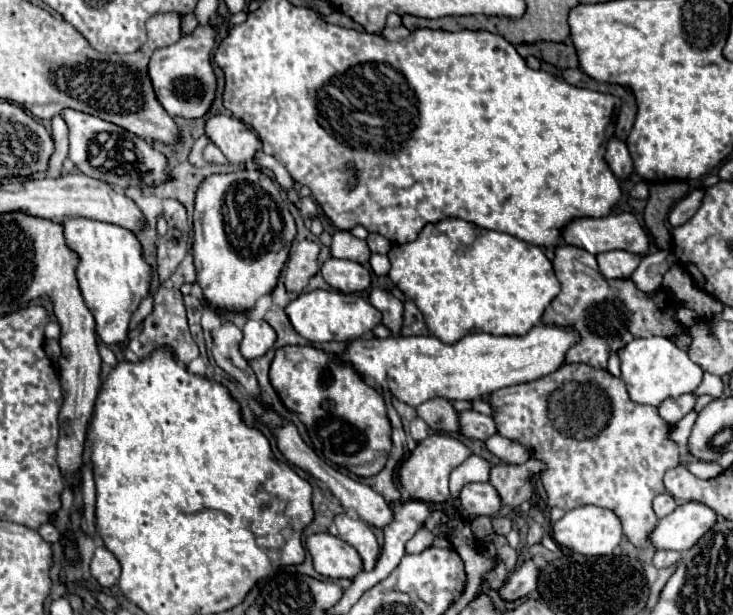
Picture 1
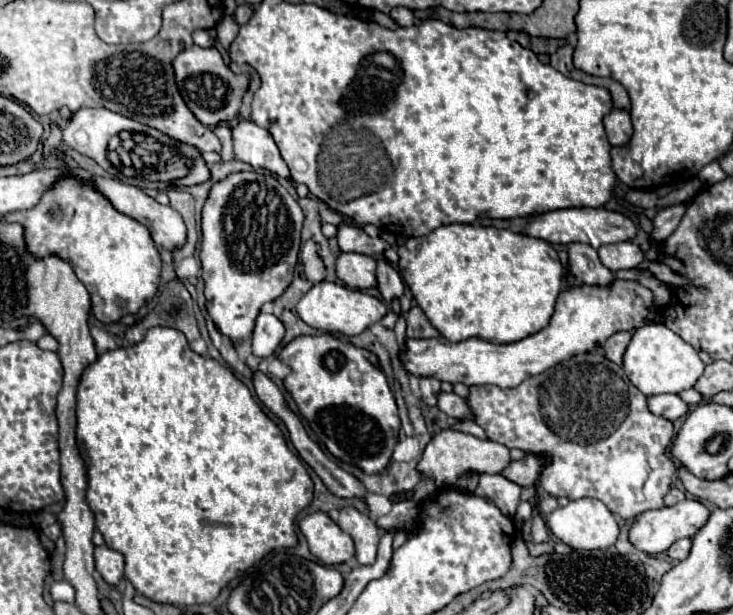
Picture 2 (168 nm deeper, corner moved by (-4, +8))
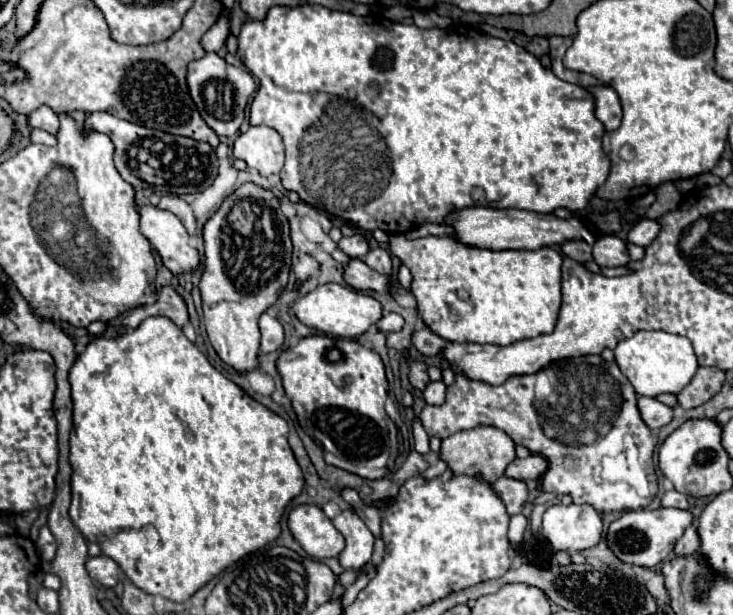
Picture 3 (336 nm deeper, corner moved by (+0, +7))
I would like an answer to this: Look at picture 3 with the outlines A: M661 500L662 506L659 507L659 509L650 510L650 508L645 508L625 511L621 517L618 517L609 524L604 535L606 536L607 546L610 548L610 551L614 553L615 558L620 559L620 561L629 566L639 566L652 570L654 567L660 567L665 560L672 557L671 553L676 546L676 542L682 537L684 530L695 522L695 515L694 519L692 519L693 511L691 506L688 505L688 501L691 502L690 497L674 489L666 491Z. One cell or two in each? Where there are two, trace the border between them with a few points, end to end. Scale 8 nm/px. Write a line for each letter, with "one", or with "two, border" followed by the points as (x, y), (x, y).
A: two, border (661, 506), (676, 508), (690, 509)

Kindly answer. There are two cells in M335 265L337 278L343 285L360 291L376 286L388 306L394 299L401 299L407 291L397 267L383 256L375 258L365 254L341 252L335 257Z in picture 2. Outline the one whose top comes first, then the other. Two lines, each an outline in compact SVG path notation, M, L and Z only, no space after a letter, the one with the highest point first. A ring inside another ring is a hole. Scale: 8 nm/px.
M344 253L335 257L336 274L343 285L364 291L377 287L376 258L358 253Z
M383 256L376 258L376 281L377 288L382 294L382 300L390 306L394 299L401 299L407 291L405 281L395 265L389 263Z

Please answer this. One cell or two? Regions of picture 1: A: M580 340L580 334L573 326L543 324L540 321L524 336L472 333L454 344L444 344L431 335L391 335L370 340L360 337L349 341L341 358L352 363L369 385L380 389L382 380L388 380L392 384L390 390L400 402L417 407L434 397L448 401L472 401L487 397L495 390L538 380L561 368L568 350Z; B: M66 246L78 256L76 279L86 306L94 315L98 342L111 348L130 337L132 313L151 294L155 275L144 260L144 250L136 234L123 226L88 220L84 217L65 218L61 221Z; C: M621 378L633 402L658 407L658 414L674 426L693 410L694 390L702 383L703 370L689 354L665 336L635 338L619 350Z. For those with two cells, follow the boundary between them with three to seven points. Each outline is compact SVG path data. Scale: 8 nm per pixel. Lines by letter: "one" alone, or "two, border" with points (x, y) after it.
A: one
B: one
C: two, border (692, 393), (667, 397), (657, 406)

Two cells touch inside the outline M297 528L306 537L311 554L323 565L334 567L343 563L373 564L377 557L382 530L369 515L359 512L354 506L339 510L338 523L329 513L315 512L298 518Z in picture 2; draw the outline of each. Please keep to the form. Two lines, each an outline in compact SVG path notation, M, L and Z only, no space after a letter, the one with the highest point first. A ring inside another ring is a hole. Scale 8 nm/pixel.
M348 506L339 510L338 526L354 541L356 551L354 562L359 565L373 564L382 535L382 530L375 521L354 506Z
M315 512L300 516L297 528L306 537L310 552L319 563L334 567L354 562L354 541L330 518L329 513Z

